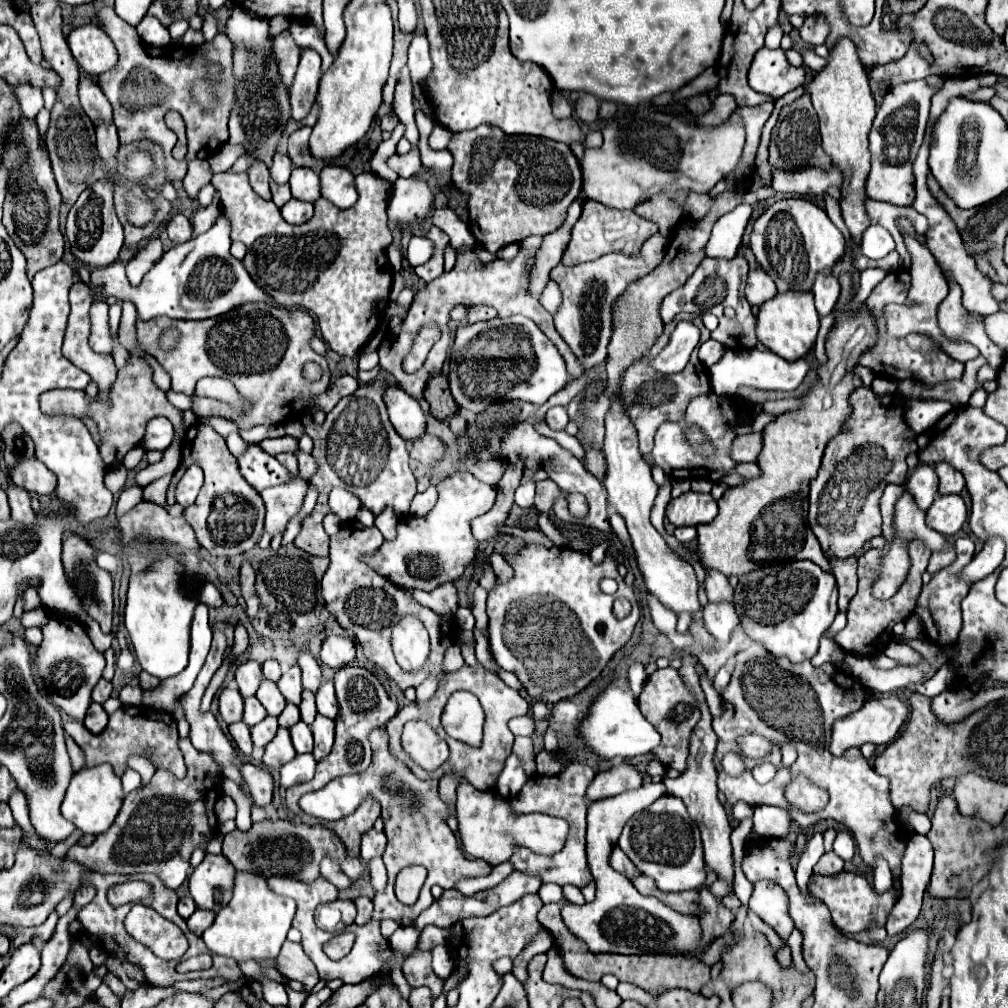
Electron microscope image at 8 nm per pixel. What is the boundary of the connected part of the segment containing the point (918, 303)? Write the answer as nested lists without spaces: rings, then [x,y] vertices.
[[[896,224],[896,228],[900,230],[900,234],[902,234],[902,238],[904,238],[904,244],[906,244],[906,250],[908,250],[910,256],[912,256],[912,264],[910,264],[912,288],[910,288],[908,298],[906,298],[904,304],[890,304],[890,306],[886,306],[884,314],[886,314],[886,322],[888,322],[888,334],[890,334],[890,336],[896,336],[896,338],[902,338],[902,336],[906,336],[906,334],[910,334],[910,332],[922,332],[922,334],[928,334],[930,338],[934,338],[950,358],[954,358],[954,360],[958,360],[958,362],[974,360],[974,358],[978,356],[978,348],[972,346],[972,344],[968,344],[968,342],[948,340],[948,338],[940,332],[940,326],[938,326],[938,322],[936,322],[936,304],[940,304],[942,298],[948,296],[948,282],[946,282],[944,274],[942,274],[942,270],[938,268],[934,256],[932,256],[930,250],[928,250],[924,244],[920,244],[914,236],[904,234],[898,224]]]

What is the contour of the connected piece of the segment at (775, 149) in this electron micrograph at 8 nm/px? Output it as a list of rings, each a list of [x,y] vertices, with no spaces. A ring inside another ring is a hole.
[[[802,94],[800,98],[796,98],[792,104],[784,106],[776,126],[772,128],[772,136],[770,136],[770,164],[772,168],[780,168],[780,170],[802,170],[802,168],[822,168],[824,172],[832,170],[832,162],[826,156],[826,152],[822,150],[822,140],[820,140],[820,132],[818,132],[818,116],[814,112],[814,106],[810,102],[810,94]]]

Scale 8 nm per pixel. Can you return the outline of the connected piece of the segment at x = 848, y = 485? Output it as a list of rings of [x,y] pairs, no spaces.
[[[860,386],[850,396],[852,418],[844,432],[834,436],[824,452],[818,478],[810,484],[808,524],[832,558],[850,558],[866,540],[882,534],[878,502],[886,484],[904,484],[908,478],[906,456],[916,452],[916,432],[906,424],[906,400],[900,394],[876,394]]]

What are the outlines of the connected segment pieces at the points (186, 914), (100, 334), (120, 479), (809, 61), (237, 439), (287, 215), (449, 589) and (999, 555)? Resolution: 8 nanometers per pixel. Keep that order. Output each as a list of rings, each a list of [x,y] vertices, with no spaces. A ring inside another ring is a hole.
[[[192,896],[180,898],[180,902],[178,902],[178,914],[180,914],[182,918],[190,918],[190,916],[194,914],[194,910],[196,910],[196,904],[194,904]]]
[[[106,302],[92,304],[90,318],[92,318],[92,334],[90,334],[92,350],[110,354],[114,348],[114,334],[108,324],[108,304]]]
[[[120,464],[116,466],[114,470],[110,470],[106,476],[104,476],[104,484],[110,492],[120,492],[126,484],[126,468]]]
[[[812,50],[802,52],[802,58],[804,58],[804,64],[806,64],[808,68],[812,68],[814,72],[820,72],[820,70],[826,66],[826,60],[820,58],[820,56],[816,56]]]
[[[230,434],[226,443],[229,451],[235,457],[243,454],[248,447],[248,444],[238,434]]]
[[[290,200],[284,208],[282,208],[282,216],[288,224],[304,224],[312,218],[314,206],[310,202],[300,202],[300,200]]]
[[[452,582],[442,584],[432,592],[424,590],[410,590],[410,592],[422,606],[434,610],[438,616],[454,616],[458,610],[458,594]]]
[[[992,538],[988,542],[984,542],[982,550],[964,568],[962,580],[966,580],[968,584],[974,584],[976,580],[982,580],[990,572],[994,572],[1002,564],[1004,552],[1006,552],[1006,544],[1002,538]]]

